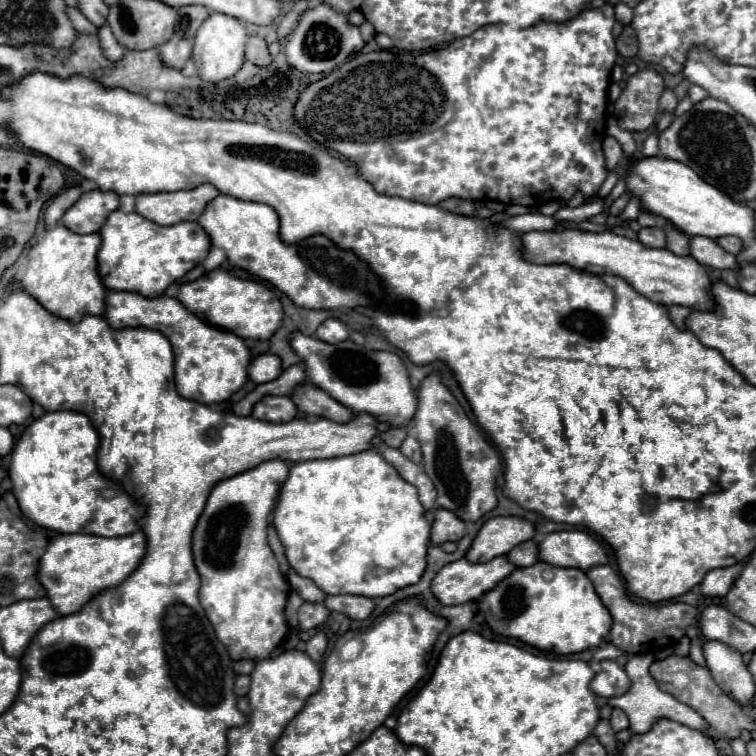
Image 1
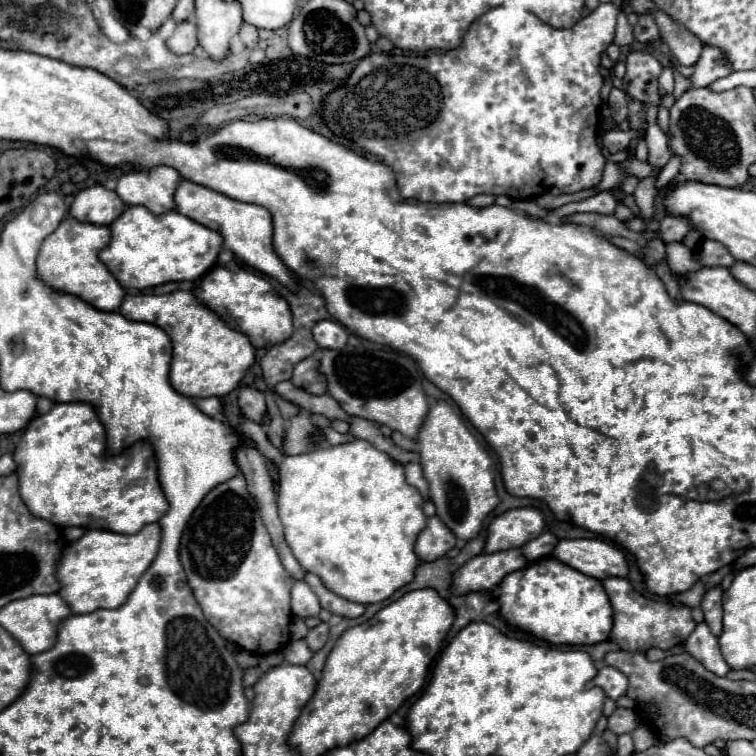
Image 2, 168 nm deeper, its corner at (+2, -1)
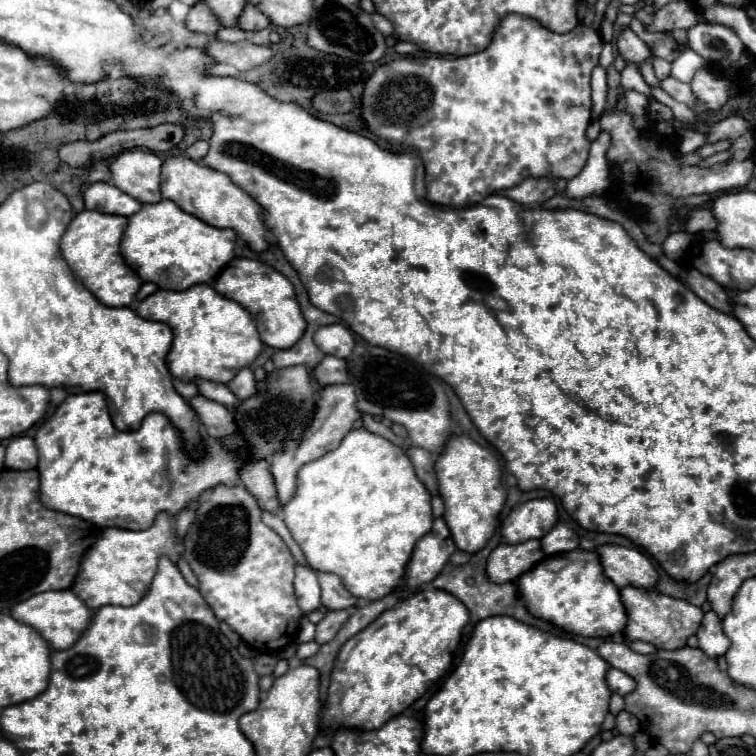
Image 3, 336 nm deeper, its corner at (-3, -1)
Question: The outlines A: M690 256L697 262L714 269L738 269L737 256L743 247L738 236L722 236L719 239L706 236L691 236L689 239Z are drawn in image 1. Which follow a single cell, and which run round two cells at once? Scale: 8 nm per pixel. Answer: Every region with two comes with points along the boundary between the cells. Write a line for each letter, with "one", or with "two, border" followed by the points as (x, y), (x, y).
A: two, border (717, 239), (716, 241), (735, 257)

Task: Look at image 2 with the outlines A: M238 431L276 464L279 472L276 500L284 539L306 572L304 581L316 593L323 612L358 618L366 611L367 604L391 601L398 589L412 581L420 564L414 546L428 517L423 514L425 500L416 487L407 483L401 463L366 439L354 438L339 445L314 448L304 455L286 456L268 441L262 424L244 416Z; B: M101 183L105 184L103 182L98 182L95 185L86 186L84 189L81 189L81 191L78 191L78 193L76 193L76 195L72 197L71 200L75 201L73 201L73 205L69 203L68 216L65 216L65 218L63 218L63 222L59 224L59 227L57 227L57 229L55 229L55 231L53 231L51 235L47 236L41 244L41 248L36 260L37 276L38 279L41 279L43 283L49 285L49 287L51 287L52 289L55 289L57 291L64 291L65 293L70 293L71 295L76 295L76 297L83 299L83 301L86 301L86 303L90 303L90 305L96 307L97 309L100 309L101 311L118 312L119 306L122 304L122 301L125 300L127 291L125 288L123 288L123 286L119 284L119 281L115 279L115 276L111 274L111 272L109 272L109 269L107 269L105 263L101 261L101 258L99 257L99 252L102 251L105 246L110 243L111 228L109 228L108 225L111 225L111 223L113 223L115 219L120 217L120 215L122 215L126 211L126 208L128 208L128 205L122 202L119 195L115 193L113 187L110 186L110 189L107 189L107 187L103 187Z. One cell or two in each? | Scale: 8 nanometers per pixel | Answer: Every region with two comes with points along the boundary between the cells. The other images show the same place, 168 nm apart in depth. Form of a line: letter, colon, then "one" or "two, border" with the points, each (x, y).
A: two, border (306, 572), (310, 571), (315, 574), (329, 589), (340, 596), (365, 605)
B: two, border (68, 216), (70, 215), (85, 222), (107, 225)

